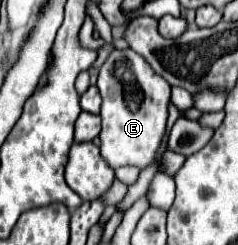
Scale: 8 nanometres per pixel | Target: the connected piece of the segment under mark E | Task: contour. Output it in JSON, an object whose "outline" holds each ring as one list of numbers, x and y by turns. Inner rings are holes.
{"outline":[[114,49,98,73,98,89,102,95,102,133,100,151,108,165,136,165,140,169,148,167,160,147,162,135,166,131,168,105,170,105,170,85,164,77,154,73,154,69,132,49]]}

